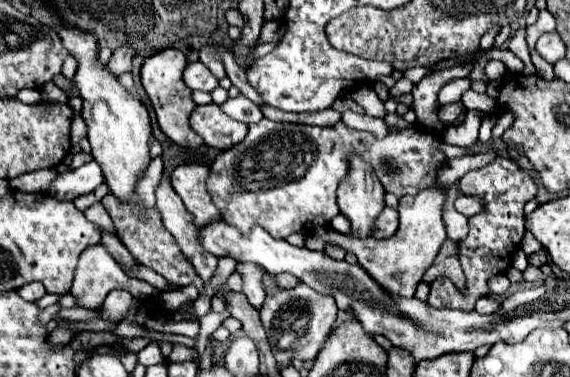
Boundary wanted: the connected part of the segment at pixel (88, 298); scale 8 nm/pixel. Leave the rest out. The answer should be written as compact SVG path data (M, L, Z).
M97 243L97 245L91 245L87 247L81 257L79 257L79 263L77 263L77 269L75 269L75 277L73 277L73 287L71 287L71 293L77 297L79 305L87 307L87 309L97 309L109 291L113 289L125 289L129 291L135 299L143 299L143 297L155 297L159 295L159 289L155 289L153 285L141 281L141 279L135 279L135 277L129 277L123 269L119 269L119 263L113 259L113 255L105 249L103 243Z

